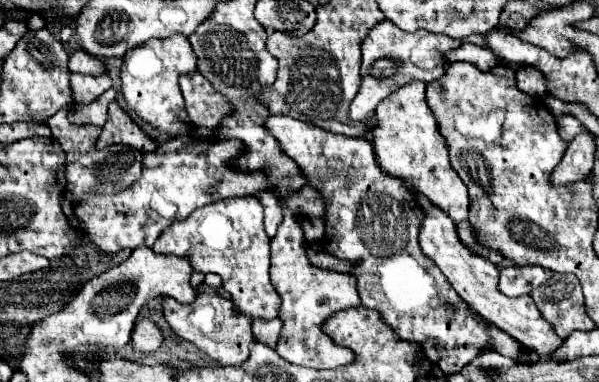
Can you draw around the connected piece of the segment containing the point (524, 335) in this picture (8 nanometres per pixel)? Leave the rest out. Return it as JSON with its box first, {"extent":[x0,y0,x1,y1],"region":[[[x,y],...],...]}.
{"extent":[416,193,562,359],"region":[[[416,193],[416,201],[420,203],[420,207],[424,207],[424,213],[426,213],[424,231],[420,231],[420,247],[422,247],[424,255],[428,255],[440,267],[440,271],[446,275],[446,279],[454,287],[454,291],[474,311],[478,311],[486,321],[490,321],[490,323],[498,325],[500,329],[504,329],[506,333],[510,333],[524,347],[538,353],[540,359],[548,359],[552,355],[552,351],[560,345],[562,339],[558,335],[554,335],[552,325],[540,315],[532,297],[524,295],[524,297],[510,299],[510,297],[502,295],[498,289],[500,269],[496,265],[492,265],[488,259],[474,255],[470,249],[466,249],[460,243],[458,233],[456,233],[456,223],[452,219],[448,219],[448,215],[444,215],[444,211],[432,207],[428,203],[428,199],[424,199],[424,195],[420,195],[420,193]]]}

